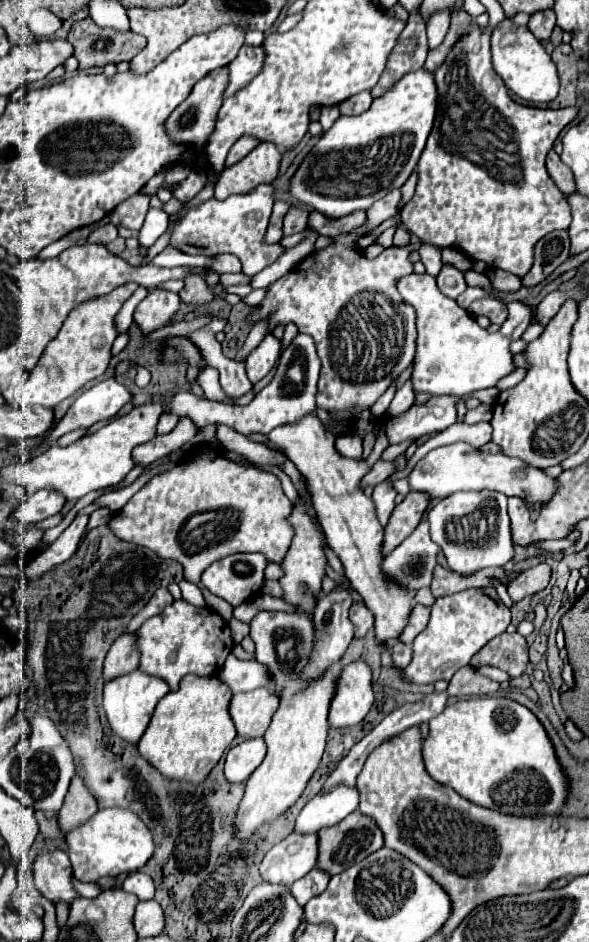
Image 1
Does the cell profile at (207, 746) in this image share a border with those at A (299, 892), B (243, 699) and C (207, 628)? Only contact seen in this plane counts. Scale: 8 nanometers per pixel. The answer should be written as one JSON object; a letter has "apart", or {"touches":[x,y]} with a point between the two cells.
{"A":"apart","B":{"touches":[231,715]},"C":{"touches":[196,675]}}

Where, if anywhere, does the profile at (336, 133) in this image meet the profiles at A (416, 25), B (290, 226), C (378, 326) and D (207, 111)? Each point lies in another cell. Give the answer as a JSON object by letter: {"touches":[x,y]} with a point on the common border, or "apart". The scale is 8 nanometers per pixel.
{"A":{"touches":[397,81]},"B":{"touches":[304,206]},"C":{"touches":[381,197]},"D":"apart"}

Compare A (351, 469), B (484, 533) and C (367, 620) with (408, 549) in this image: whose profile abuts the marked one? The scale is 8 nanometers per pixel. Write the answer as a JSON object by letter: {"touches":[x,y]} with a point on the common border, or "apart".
{"A":{"touches":[394,580]},"B":{"touches":[430,534]},"C":"apart"}

